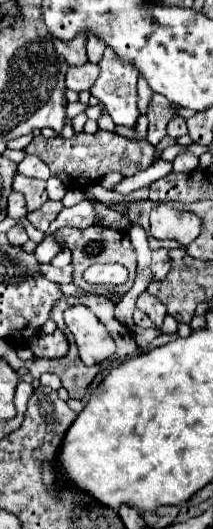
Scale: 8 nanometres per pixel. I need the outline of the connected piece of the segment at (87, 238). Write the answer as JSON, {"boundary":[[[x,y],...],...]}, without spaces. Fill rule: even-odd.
{"boundary":[[[88,227],[88,229],[60,229],[56,231],[56,235],[62,239],[64,237],[64,245],[72,249],[72,263],[74,263],[74,283],[88,291],[88,293],[94,293],[98,291],[96,285],[90,285],[82,279],[82,273],[86,271],[86,267],[94,265],[94,263],[122,263],[124,267],[128,267],[128,287],[122,287],[120,289],[120,295],[124,295],[128,289],[130,289],[130,283],[134,281],[134,275],[136,275],[136,249],[130,241],[130,235],[128,231],[120,231],[120,229],[106,229],[106,227]]]}

